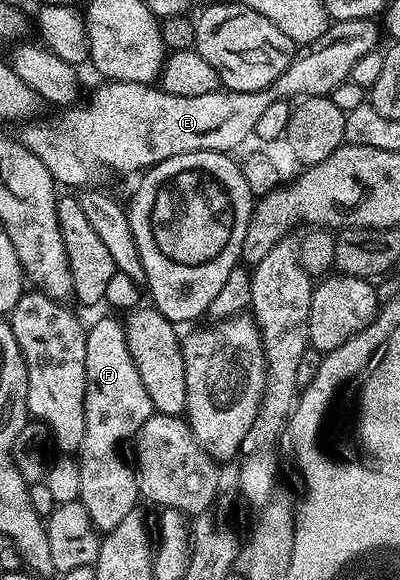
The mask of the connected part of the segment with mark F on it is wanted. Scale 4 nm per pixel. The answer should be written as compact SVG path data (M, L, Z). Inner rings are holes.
M100 318L86 330L86 432L78 451L82 472L82 492L78 500L101 532L118 528L118 523L137 509L141 501L135 469L129 459L128 462L124 459L120 449L124 442L131 443L135 439L142 424L154 413L150 392L146 392L138 368L134 368L124 325L116 318Z

